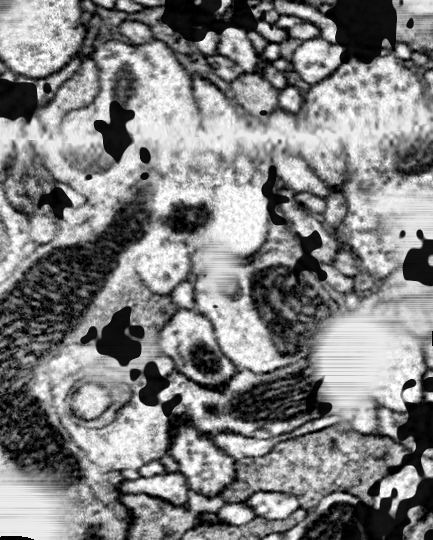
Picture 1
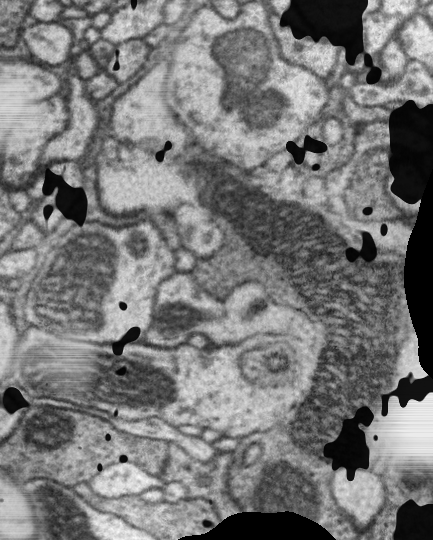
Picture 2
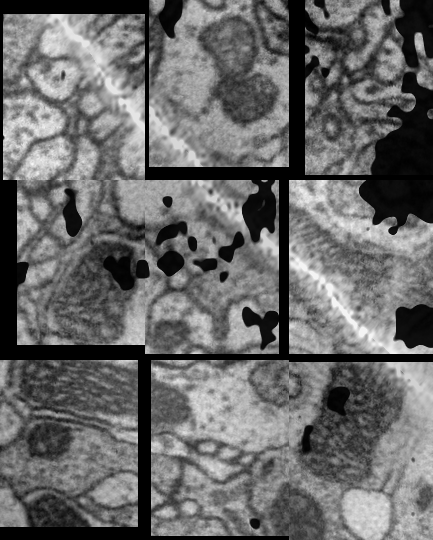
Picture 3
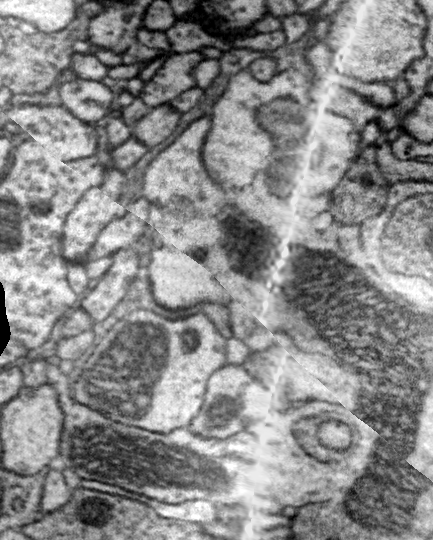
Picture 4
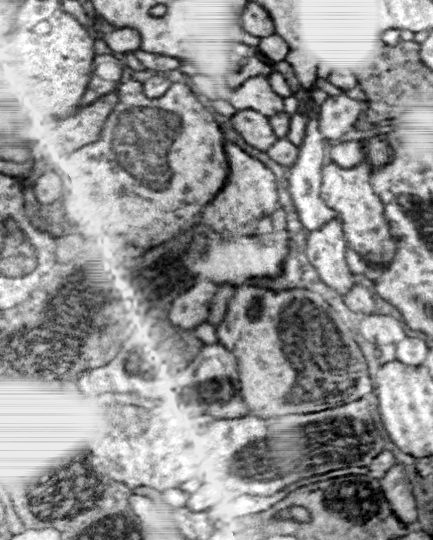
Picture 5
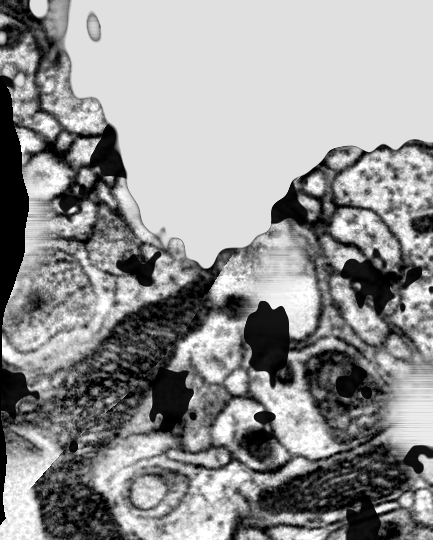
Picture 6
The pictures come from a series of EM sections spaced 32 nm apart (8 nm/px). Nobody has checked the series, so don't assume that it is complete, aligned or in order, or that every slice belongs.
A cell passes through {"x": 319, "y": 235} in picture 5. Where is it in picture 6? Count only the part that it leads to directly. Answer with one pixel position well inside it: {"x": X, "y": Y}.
{"x": 369, "y": 328}

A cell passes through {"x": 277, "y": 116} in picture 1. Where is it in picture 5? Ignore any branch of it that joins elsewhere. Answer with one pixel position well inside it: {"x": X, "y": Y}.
{"x": 284, "y": 152}

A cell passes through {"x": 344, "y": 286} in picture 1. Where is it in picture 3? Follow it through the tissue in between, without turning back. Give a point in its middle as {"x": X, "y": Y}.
{"x": 36, "y": 275}

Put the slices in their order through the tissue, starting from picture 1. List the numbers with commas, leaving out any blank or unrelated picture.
1, 6, 4, 3, 2, 5

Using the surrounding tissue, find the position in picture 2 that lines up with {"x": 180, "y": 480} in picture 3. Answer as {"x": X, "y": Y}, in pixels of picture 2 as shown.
{"x": 166, "y": 463}

